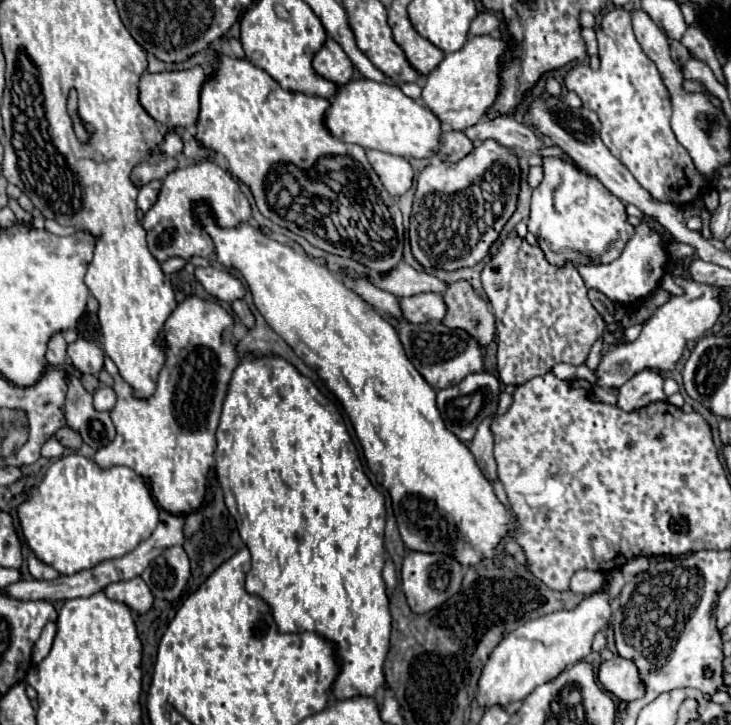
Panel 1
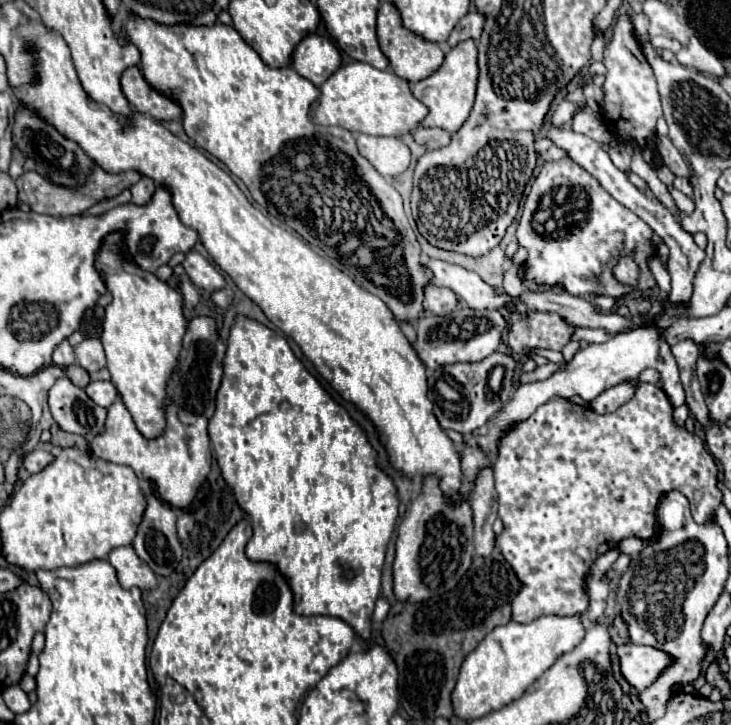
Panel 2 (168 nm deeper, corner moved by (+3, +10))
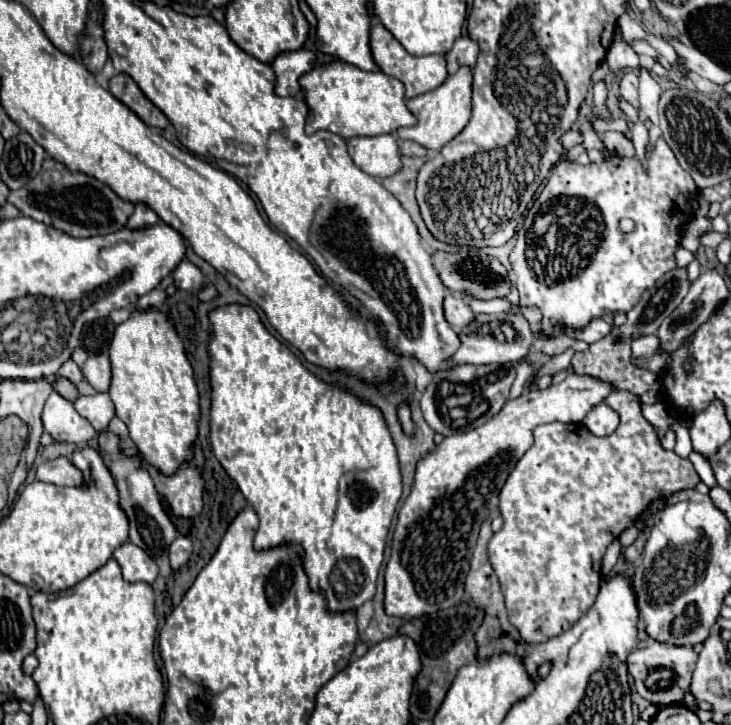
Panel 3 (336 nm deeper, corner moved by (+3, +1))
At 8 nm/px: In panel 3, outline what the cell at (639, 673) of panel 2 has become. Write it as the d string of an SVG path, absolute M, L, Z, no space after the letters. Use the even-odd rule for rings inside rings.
M653 641L651 645L629 653L627 667L629 667L629 673L633 675L635 689L643 699L655 705L673 705L673 703L683 703L683 695L691 685L691 673L693 673L695 661L697 661L697 651L693 647L675 647L675 645ZM651 669L653 669L653 689L647 687L647 677Z

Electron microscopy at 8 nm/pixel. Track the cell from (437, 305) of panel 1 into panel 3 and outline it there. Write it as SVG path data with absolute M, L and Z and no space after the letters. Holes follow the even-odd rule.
M453 295L445 297L445 301L443 301L443 313L445 313L447 323L453 329L461 329L461 327L465 327L467 323L473 321L473 311L469 309L469 305L463 299L453 297Z

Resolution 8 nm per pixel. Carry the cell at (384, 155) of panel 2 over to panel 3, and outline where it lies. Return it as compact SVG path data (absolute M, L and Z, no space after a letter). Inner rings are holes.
M393 135L353 137L349 139L347 149L355 165L377 179L387 179L403 167L399 145Z

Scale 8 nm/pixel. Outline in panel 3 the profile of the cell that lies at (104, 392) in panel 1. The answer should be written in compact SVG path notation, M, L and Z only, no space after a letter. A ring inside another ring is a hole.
M107 393L79 397L73 405L85 419L89 419L89 423L95 427L97 433L103 433L109 421L115 417L115 405L111 403L111 397Z

